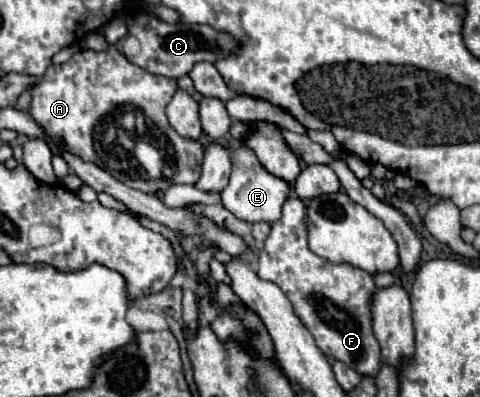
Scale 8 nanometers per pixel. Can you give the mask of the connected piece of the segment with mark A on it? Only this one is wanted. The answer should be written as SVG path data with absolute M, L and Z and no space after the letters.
M110 46L106 52L82 50L82 52L76 52L68 62L60 66L52 64L46 70L46 74L42 76L42 82L34 86L28 114L44 130L46 136L58 138L66 152L78 156L84 162L92 162L100 168L106 168L104 160L98 156L94 142L92 142L94 126L120 104L138 106L144 112L144 116L150 118L172 142L174 152L176 152L176 172L170 178L160 178L160 180L130 178L128 174L114 172L114 170L112 170L112 176L124 182L126 186L132 186L146 194L156 194L160 190L164 192L172 184L194 184L194 178L198 178L198 162L202 162L202 146L196 140L182 138L166 120L164 108L174 96L174 92L176 92L176 80L158 78L156 74L150 74L142 70L140 66L134 66L132 62L124 60L124 54L118 52L116 46Z

